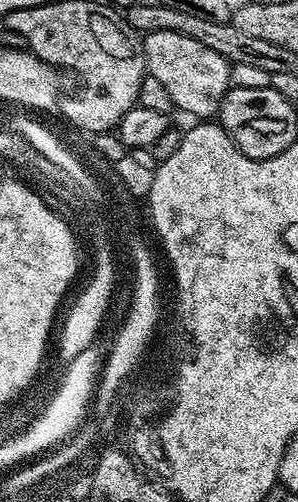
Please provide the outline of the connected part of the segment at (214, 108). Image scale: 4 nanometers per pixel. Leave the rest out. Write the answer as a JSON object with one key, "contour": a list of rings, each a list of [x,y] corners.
{"contour":[[[153,31],[143,37],[143,60],[147,62],[147,73],[158,79],[165,91],[173,98],[176,110],[181,114],[188,113],[191,119],[211,119],[219,112],[219,105],[227,90],[232,88],[231,65],[217,51],[205,47],[205,43],[197,43],[197,39],[189,39],[189,35],[181,35],[177,31]]]}

